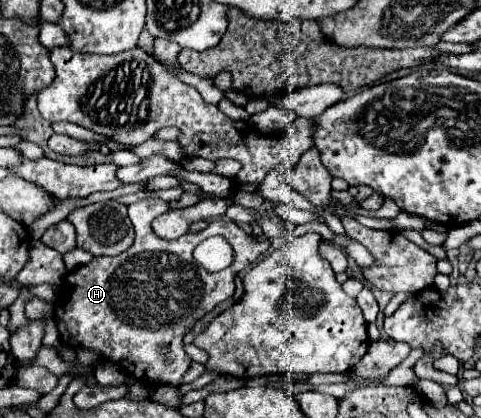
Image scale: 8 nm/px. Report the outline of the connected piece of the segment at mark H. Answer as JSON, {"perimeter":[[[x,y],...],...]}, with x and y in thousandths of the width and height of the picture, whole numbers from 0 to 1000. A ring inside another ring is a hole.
{"perimeter":[[[324,474],[266,493],[266,522],[279,541],[274,589],[245,612],[195,617],[195,627],[146,651],[116,718],[116,770],[133,818],[154,837],[191,837],[254,876],[283,909],[370,928],[383,890],[399,871],[383,842],[383,799],[449,727],[482,713],[499,632],[524,632],[563,581],[557,572],[534,577],[524,562],[511,565],[486,531],[466,526],[437,531],[432,545],[412,560],[383,560],[370,574],[345,579],[312,550],[312,531],[349,502],[349,488]],[[445,560],[464,562],[486,600],[486,632],[453,656],[437,656],[399,612],[403,593]],[[333,823],[345,823],[353,837],[349,866],[328,847]]]}

